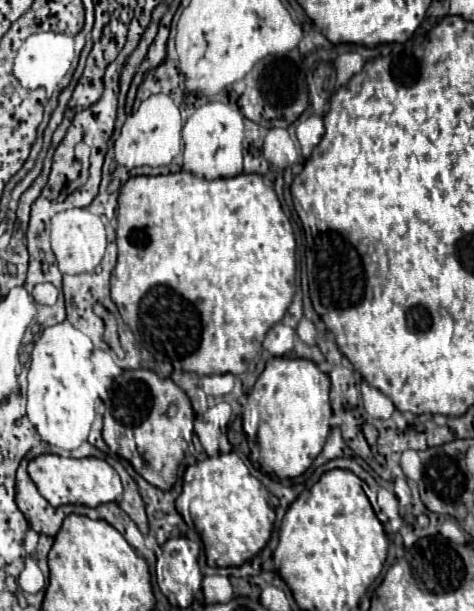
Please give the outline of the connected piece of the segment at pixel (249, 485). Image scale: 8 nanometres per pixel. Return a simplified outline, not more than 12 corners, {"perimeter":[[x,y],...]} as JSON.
{"perimeter":[[235,454],[189,466],[176,509],[210,567],[269,542],[267,488]]}

